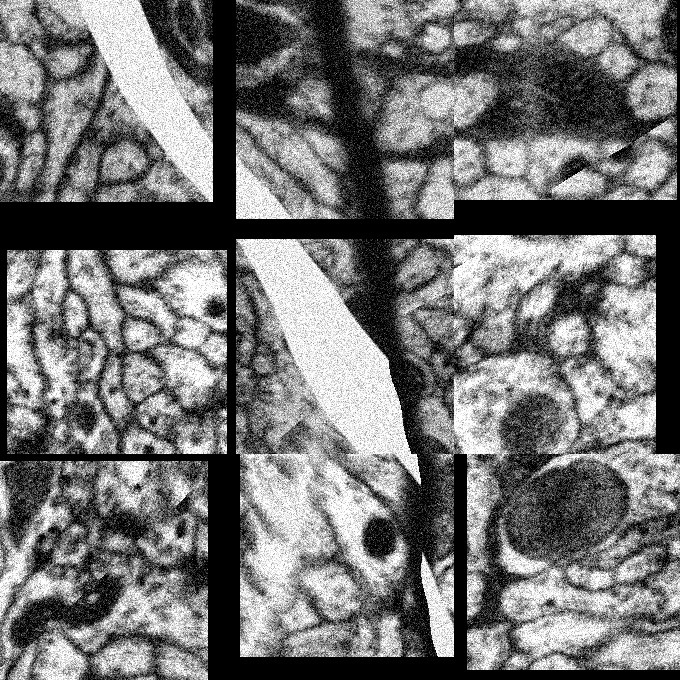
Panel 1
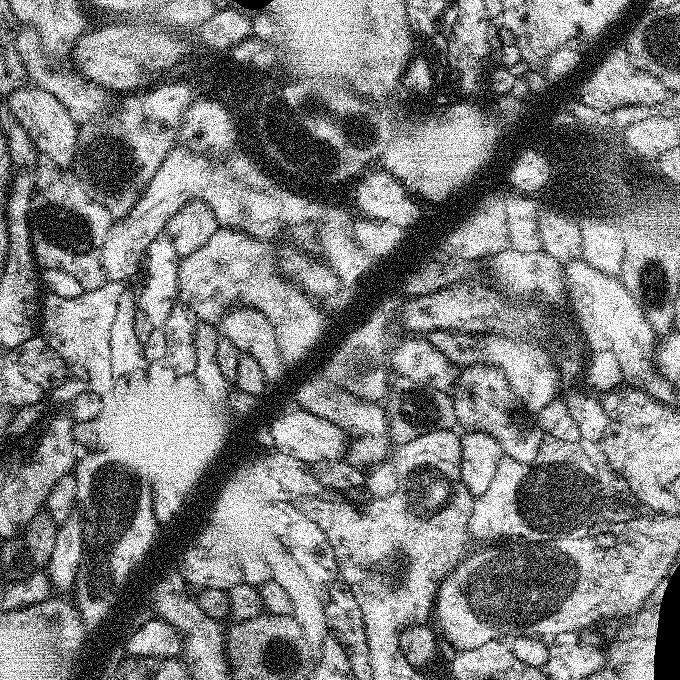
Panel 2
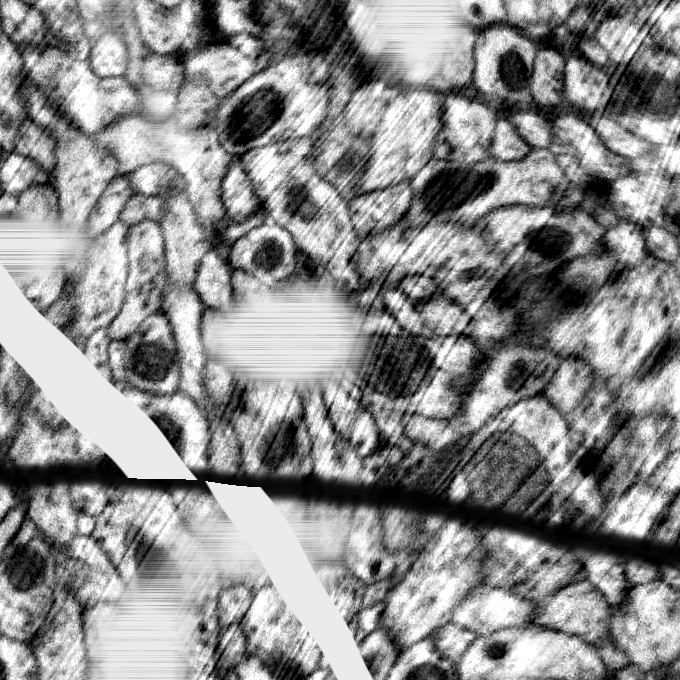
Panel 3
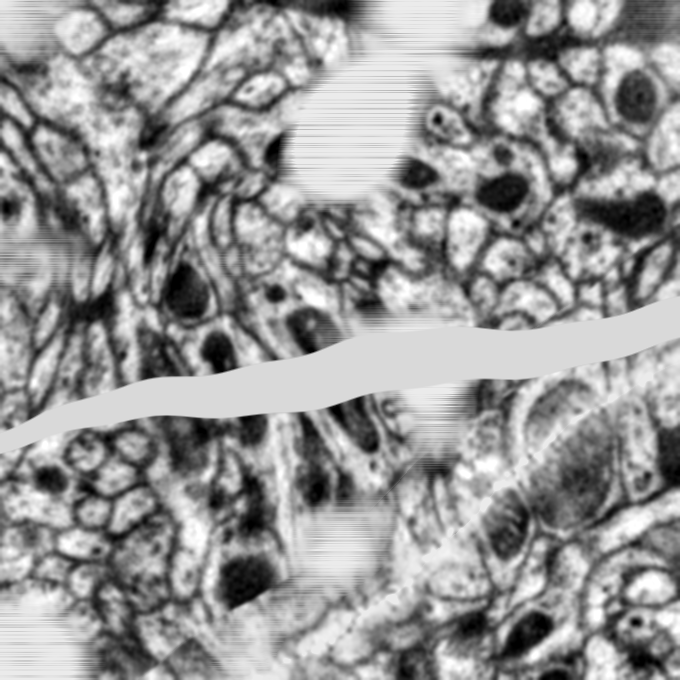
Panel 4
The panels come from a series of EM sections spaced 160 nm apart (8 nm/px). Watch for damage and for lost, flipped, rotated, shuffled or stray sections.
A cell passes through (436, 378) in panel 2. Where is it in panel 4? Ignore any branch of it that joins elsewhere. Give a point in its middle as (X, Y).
(507, 260)

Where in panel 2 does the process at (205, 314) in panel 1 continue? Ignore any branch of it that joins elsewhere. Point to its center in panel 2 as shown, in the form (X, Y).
(246, 328)

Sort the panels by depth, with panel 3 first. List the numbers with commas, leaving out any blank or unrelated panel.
3, 4, 1, 2

